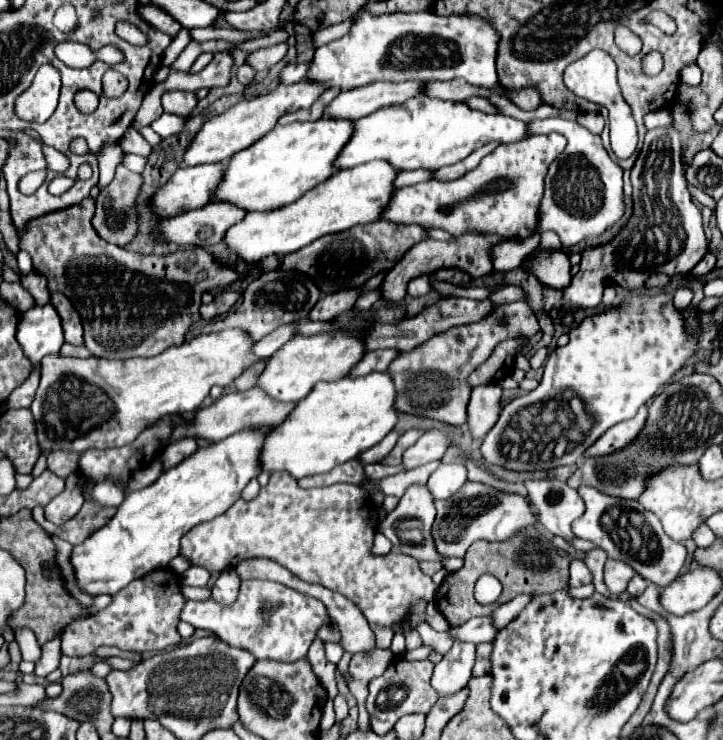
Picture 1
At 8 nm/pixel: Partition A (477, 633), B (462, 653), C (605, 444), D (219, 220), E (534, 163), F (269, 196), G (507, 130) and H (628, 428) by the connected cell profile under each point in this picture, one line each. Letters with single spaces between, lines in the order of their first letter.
A
B
C H
D
E
F
G

